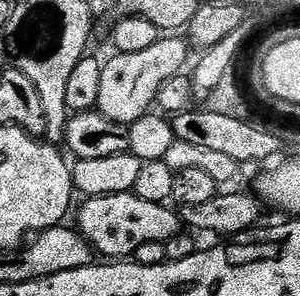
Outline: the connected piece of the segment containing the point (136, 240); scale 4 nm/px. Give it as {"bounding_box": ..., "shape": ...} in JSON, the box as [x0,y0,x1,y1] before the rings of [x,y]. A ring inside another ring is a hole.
{"bounding_box":[77,192,185,259],"shape":[[[134,192],[108,197],[92,197],[82,202],[79,209],[77,230],[92,250],[103,259],[127,259],[135,254],[137,247],[145,243],[165,244],[177,234],[184,232],[185,226],[179,220],[178,212],[166,204],[145,203]],[[171,208],[171,209],[167,209]]]}

